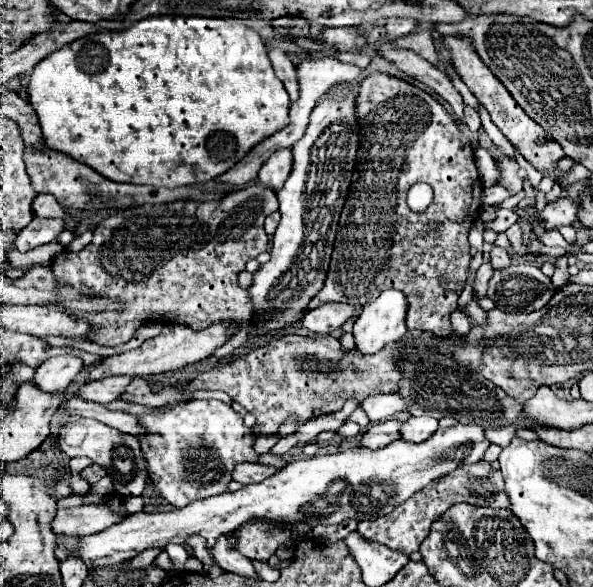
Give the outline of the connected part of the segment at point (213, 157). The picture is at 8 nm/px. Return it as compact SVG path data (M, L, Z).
M150 17L134 23L124 31L114 33L94 33L82 39L76 39L62 49L50 53L30 73L28 83L28 101L34 107L44 143L46 147L70 155L72 159L82 161L92 167L100 175L118 181L118 183L136 183L136 185L154 185L154 187L180 187L180 185L196 185L216 179L234 167L256 143L266 139L268 135L280 131L288 125L288 107L290 97L282 85L282 81L274 75L274 69L268 61L266 45L250 27L238 23L236 19L218 19L218 17Z

